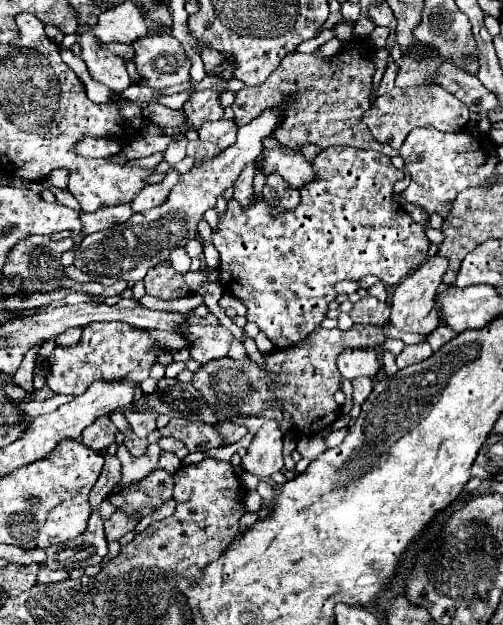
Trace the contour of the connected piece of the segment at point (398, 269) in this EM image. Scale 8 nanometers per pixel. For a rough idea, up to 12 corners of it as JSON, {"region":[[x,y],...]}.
{"region":[[329,147],[295,209],[231,199],[219,283],[277,349],[339,281],[427,259],[387,155]]}

